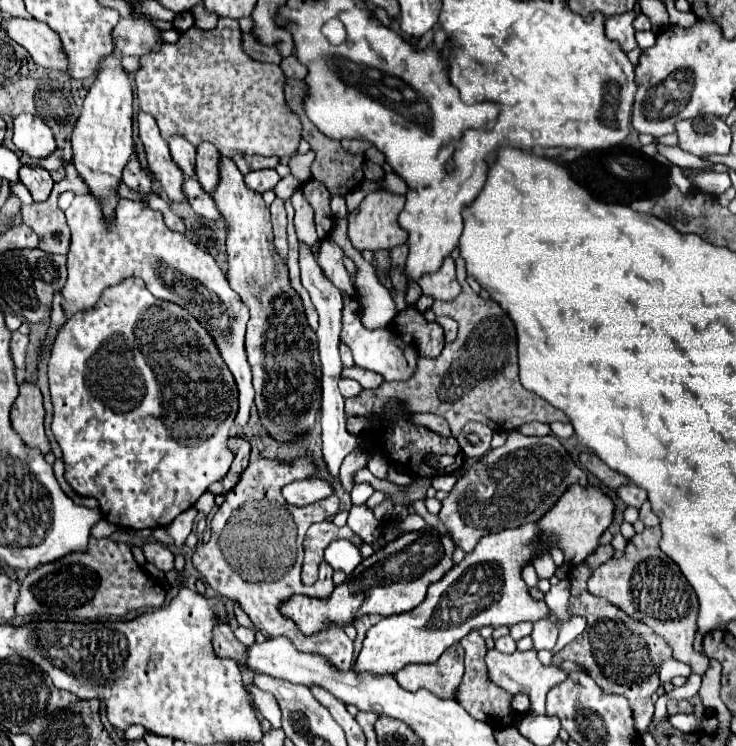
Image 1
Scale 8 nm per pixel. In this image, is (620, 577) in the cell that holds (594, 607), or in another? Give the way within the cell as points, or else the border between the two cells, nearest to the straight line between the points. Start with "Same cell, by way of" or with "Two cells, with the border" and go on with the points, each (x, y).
Two cells, with the border (595, 570), (587, 581), (588, 592), (594, 596), (609, 600), (614, 606), (626, 612), (628, 616), (632, 616), (632, 618), (647, 624), (668, 644)

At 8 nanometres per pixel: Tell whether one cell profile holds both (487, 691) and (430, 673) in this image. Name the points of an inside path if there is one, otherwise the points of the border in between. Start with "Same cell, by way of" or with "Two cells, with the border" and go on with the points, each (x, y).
Two cells, with the border (454, 699), (454, 692), (462, 683), (462, 678), (465, 674), (465, 652), (460, 643)

